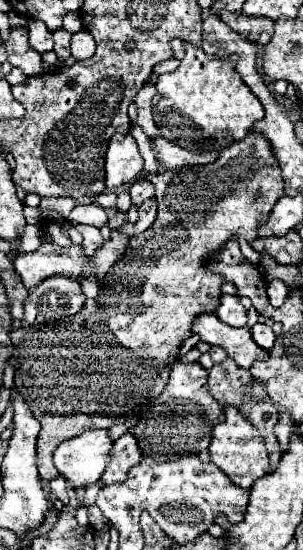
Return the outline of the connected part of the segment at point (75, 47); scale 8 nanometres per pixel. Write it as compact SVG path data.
M83 28L79 32L75 32L71 38L71 56L75 60L85 60L85 58L93 56L93 52L95 52L93 36Z

